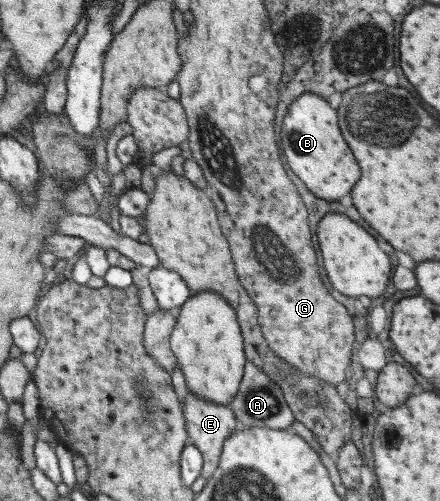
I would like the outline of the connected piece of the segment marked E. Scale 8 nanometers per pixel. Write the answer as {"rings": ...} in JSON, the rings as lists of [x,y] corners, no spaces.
{"rings":[[[189,391],[189,395],[185,399],[185,413],[190,439],[204,455],[205,463],[201,476],[209,480],[213,477],[215,470],[222,461],[222,453],[226,439],[241,427],[241,423],[230,405],[207,401],[207,398],[197,397],[191,391]]]}

